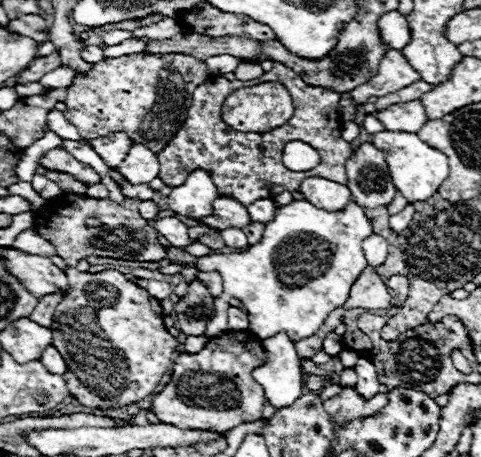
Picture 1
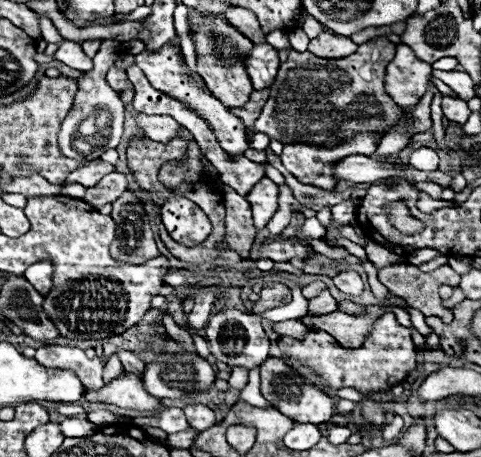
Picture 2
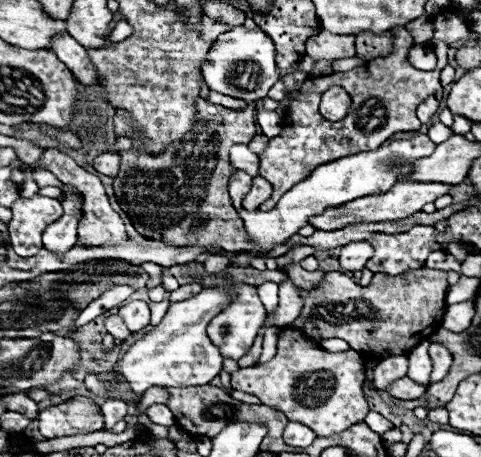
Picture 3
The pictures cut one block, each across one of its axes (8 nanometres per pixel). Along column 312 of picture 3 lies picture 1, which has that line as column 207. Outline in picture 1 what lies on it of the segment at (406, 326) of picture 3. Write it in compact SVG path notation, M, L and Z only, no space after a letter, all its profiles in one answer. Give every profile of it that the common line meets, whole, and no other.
M200 280L190 282L188 296L176 304L178 330L186 336L202 336L206 324L214 318L214 298Z

